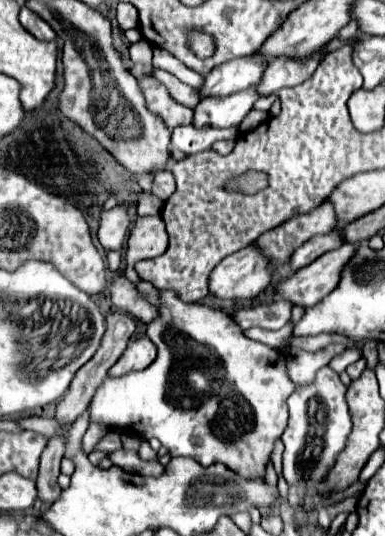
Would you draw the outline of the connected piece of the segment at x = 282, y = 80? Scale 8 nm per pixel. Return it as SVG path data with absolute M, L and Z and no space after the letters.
M315 53L301 61L289 61L283 57L269 61L261 81L257 83L257 93L269 95L269 93L277 93L283 87L295 87L295 85L307 81L313 75L315 67L319 65L319 59L321 59L321 55Z

